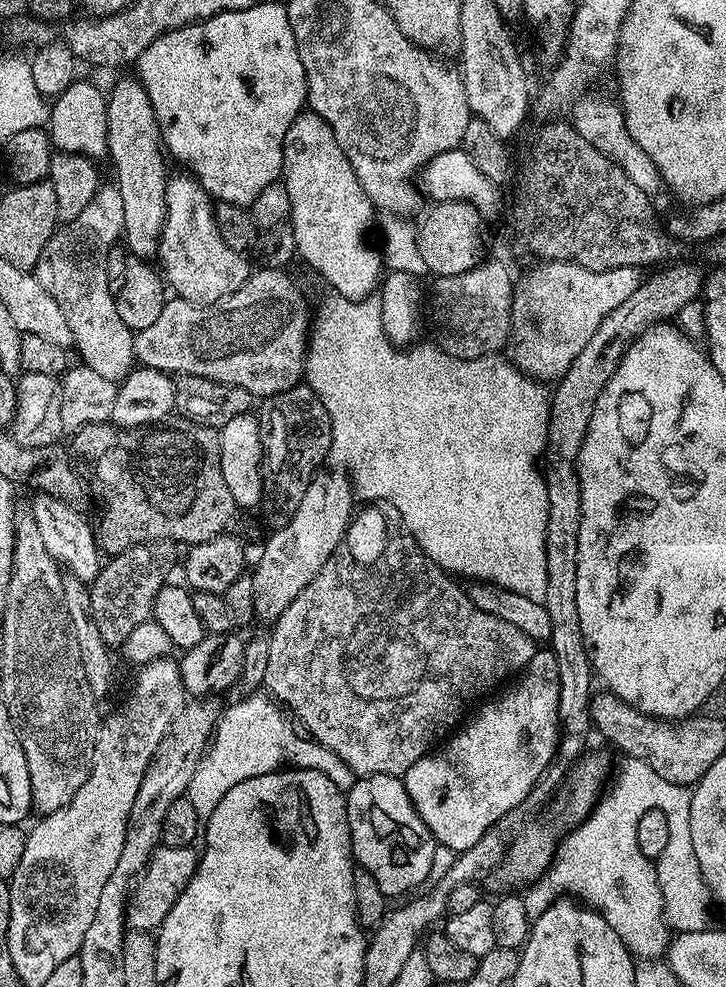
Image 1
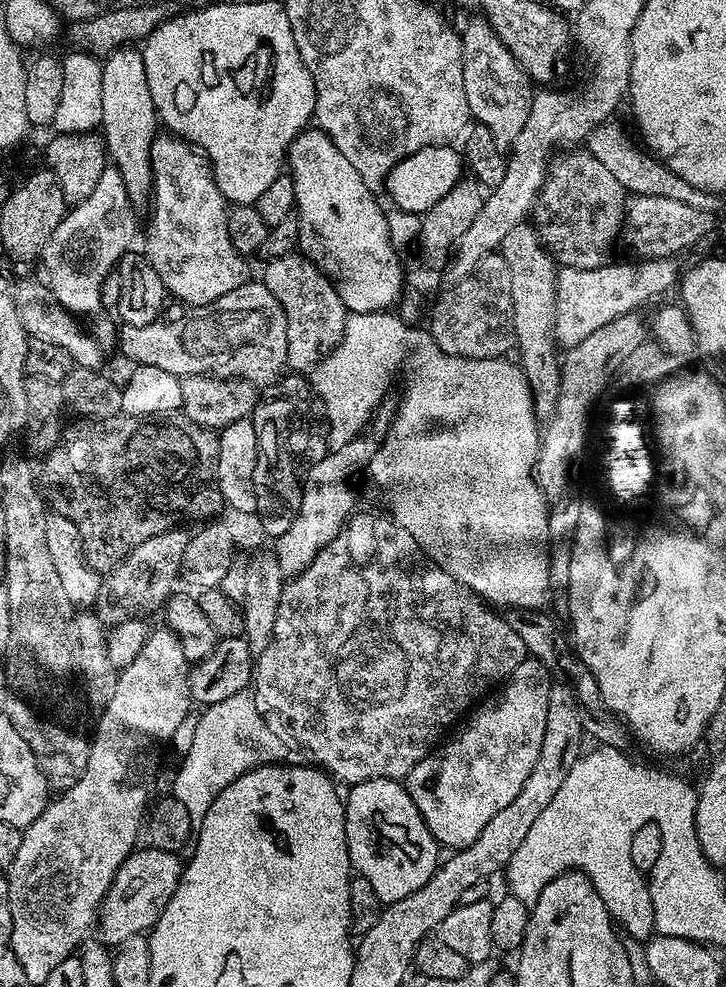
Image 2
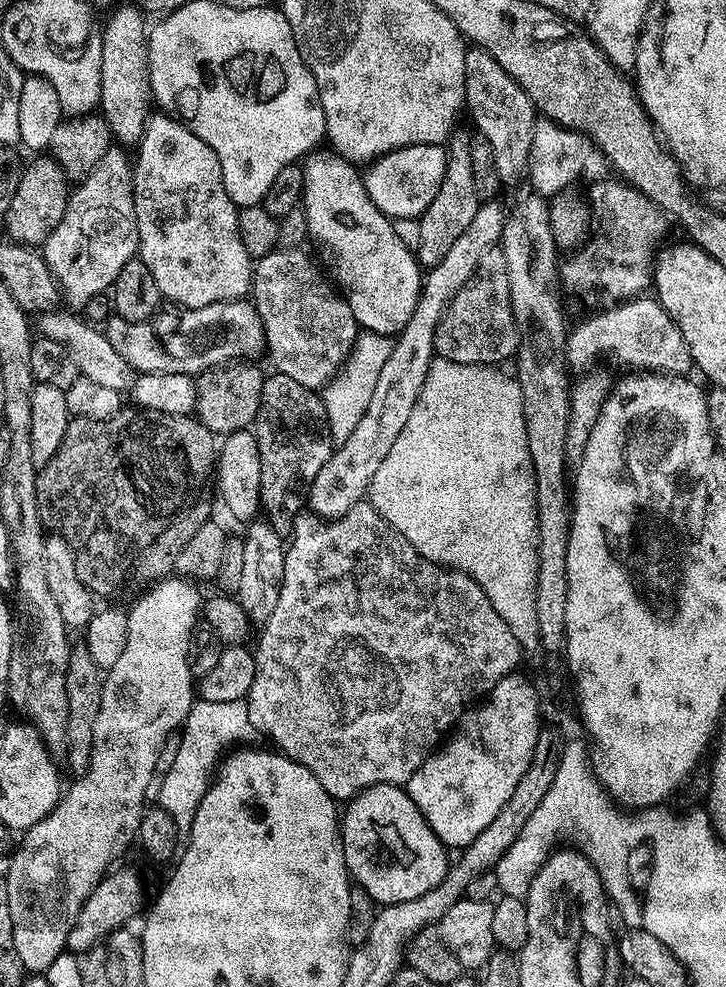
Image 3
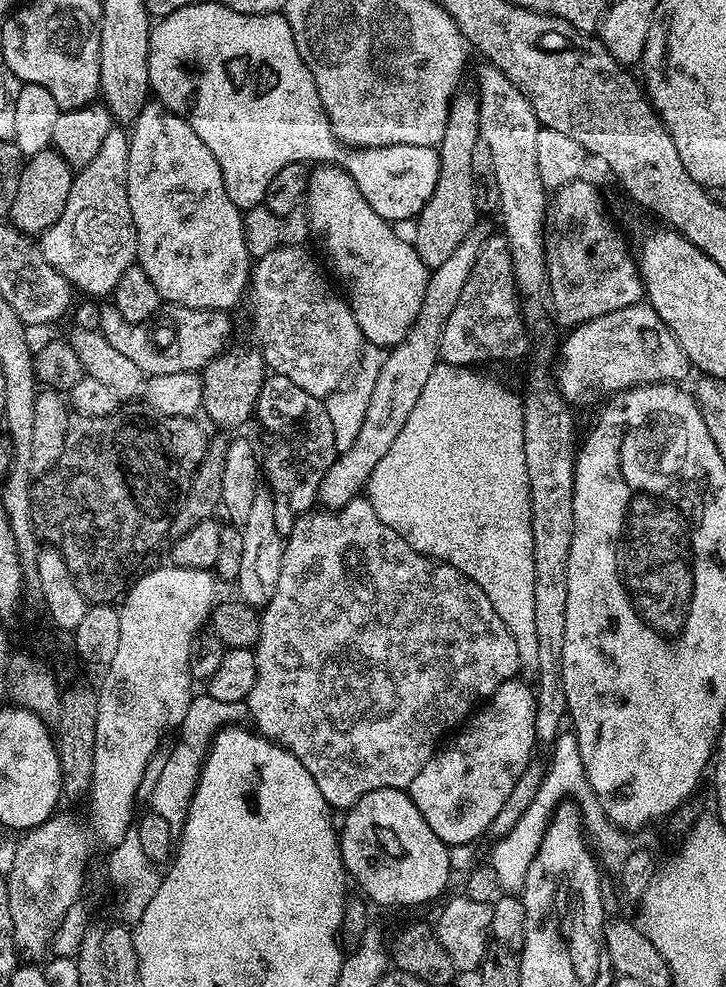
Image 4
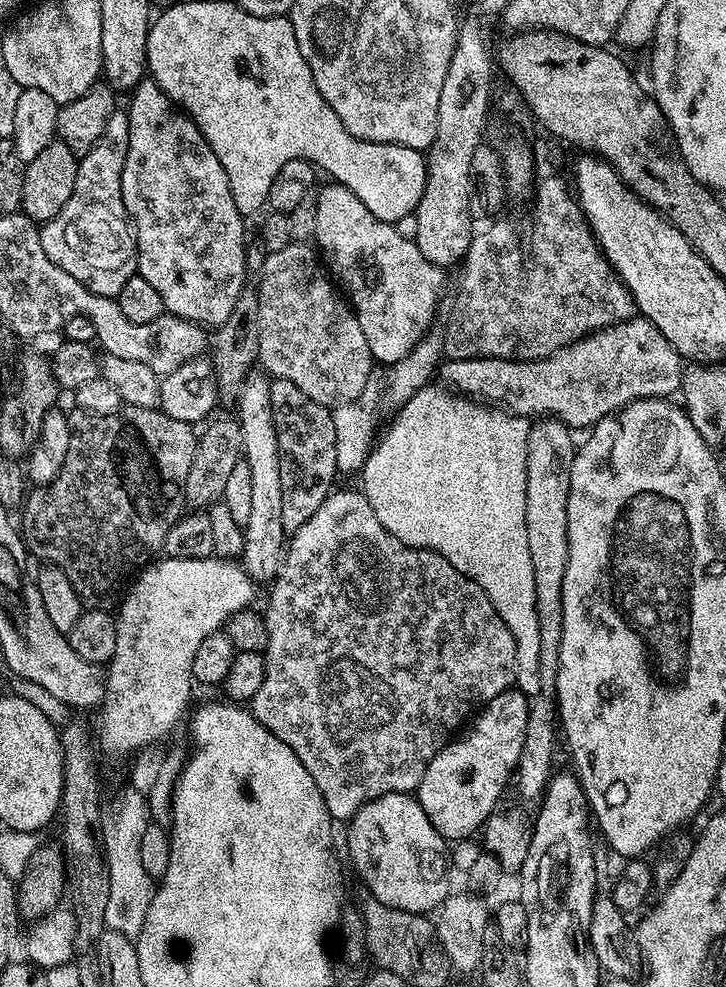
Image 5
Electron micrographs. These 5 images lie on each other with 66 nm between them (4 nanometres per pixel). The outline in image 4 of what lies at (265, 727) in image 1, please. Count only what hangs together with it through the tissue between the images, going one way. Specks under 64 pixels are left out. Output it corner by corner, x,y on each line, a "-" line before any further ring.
207,694
193,695
190,706
186,710
186,718
182,718
178,735
175,737
176,745
167,761
163,773
158,774
152,781
152,793
149,794
150,811
158,814
158,818
170,822
173,830
184,826
184,819
192,801
196,784
200,780
200,769
204,767
204,757
212,746
212,738
225,726
235,725
245,719
246,708
244,704
227,704
218,702
218,698
210,698

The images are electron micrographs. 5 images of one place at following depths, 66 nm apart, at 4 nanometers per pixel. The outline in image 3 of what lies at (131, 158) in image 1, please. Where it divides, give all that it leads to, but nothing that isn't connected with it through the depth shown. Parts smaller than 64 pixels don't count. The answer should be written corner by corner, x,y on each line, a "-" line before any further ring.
135,6
117,7
109,16
112,17
108,25
104,24
102,28
101,98
98,108
110,126
113,137
121,145
136,146
140,143
154,108
148,65
149,29
146,24
144,28
145,13

